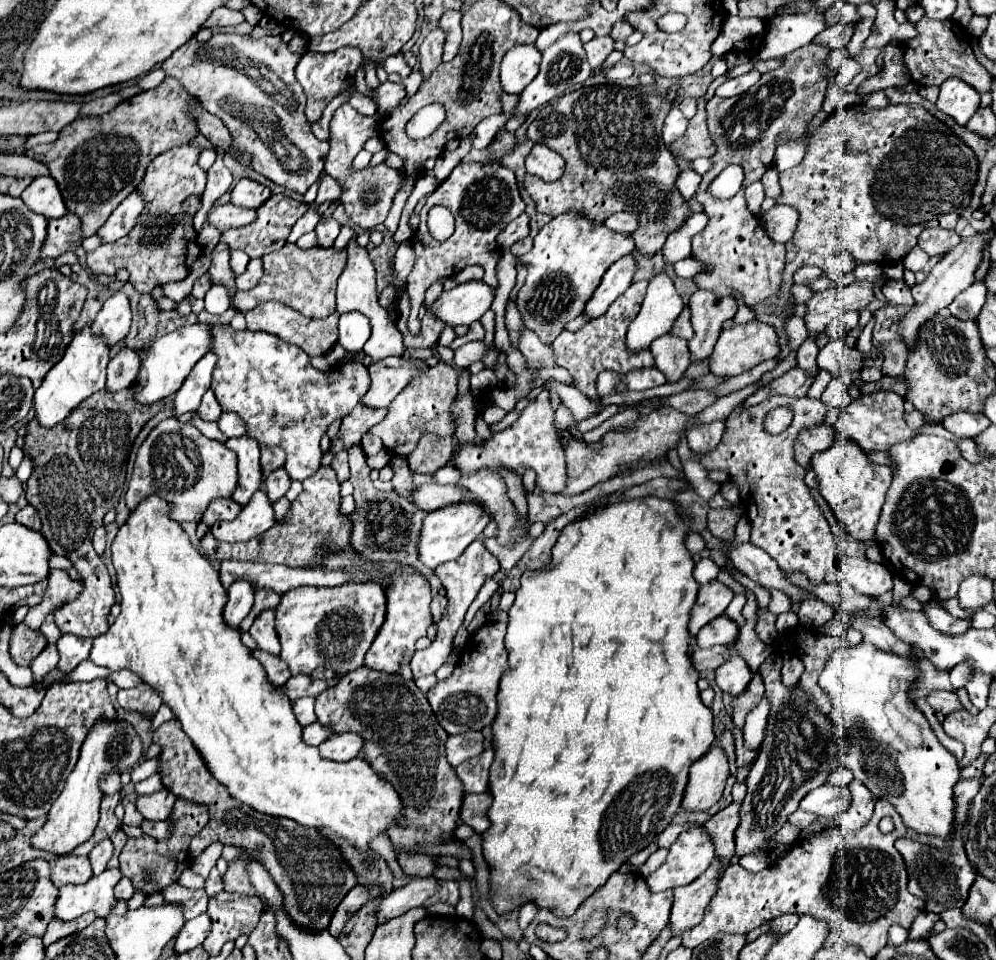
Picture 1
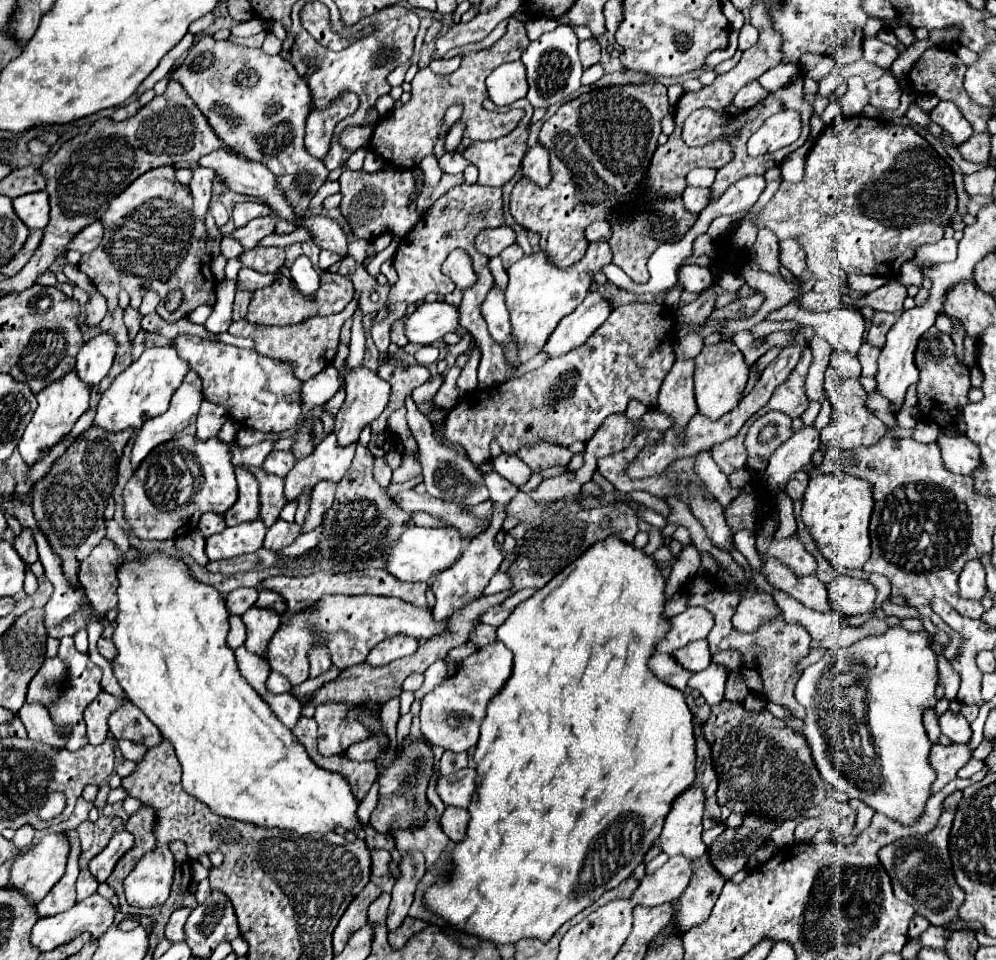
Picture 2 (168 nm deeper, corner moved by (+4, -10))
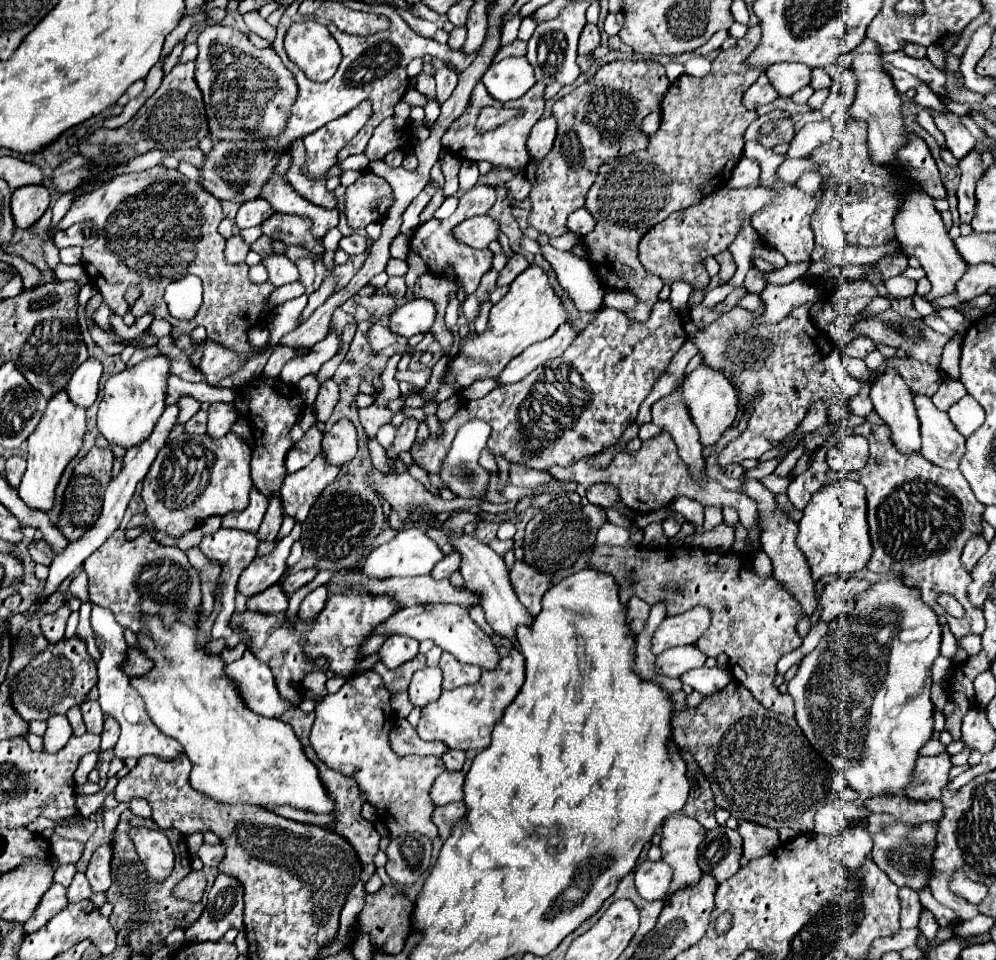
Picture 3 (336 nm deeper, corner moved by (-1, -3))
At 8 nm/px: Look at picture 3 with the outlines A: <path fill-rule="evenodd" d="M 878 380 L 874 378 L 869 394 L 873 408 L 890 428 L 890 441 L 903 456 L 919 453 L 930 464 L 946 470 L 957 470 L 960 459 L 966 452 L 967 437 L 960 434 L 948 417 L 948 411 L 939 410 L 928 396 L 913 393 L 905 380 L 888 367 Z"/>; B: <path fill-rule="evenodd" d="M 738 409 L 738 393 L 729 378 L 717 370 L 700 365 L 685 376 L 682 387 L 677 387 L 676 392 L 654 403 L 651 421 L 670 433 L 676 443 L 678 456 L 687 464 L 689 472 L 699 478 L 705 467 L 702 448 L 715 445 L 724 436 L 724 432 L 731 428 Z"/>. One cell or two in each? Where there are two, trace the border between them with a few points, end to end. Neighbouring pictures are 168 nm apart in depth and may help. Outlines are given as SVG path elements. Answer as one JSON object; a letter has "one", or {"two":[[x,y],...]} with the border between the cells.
{"A":{"two":[[913,393],[912,401],[917,415],[920,438],[919,452]]},"B":{"two":[[681,387],[681,400],[687,410],[689,419],[697,431],[699,443],[702,447]]}}

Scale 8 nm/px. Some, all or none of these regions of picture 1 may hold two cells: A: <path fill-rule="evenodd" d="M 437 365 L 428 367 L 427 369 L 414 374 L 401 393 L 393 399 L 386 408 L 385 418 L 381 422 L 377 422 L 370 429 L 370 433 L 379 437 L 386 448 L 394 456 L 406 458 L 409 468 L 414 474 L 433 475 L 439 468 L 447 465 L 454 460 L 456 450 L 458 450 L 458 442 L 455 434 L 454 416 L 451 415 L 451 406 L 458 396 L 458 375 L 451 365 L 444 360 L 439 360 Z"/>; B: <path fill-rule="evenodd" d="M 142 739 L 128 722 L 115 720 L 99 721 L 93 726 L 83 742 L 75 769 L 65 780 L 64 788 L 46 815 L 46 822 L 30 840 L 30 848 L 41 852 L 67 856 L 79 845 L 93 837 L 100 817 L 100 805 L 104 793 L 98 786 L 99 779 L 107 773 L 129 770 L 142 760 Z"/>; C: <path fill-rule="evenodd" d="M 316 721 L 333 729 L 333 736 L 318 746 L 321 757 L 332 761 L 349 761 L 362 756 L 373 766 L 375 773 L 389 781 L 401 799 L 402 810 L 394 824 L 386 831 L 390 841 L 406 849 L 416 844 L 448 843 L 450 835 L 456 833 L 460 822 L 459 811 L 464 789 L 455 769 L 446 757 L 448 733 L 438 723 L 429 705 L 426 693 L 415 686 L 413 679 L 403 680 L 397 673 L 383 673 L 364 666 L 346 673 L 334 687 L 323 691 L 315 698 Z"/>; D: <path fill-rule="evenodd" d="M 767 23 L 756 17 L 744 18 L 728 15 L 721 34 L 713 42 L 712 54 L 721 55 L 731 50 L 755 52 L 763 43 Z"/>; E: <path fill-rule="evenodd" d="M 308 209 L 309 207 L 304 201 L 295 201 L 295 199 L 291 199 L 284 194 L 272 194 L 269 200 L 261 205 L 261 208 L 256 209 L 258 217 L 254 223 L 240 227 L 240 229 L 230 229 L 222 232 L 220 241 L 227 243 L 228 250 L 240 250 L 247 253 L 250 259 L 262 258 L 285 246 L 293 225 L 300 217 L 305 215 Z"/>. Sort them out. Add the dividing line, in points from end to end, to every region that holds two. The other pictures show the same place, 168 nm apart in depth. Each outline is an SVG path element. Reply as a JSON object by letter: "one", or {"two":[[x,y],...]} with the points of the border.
{"A":{"two":[[453,436],[440,436],[435,433],[425,434],[405,457]]},"B":"one","C":{"two":[[334,734],[356,732],[363,740],[363,747],[359,752],[360,755]]},"D":"one","E":"one"}

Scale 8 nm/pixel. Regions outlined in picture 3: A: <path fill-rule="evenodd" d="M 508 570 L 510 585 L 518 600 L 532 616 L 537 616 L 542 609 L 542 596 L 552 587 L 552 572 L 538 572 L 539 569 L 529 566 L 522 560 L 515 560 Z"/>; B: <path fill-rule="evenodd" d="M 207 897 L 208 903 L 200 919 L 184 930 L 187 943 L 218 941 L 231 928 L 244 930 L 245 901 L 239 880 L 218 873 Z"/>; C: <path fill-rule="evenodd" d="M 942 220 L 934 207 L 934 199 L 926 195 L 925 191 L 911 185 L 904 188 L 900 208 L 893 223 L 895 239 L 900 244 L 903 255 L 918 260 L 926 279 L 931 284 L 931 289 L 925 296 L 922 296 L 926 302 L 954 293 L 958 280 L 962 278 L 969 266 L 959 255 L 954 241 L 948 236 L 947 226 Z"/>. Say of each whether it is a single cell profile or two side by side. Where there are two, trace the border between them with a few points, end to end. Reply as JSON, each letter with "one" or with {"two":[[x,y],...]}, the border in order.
{"A":"one","B":"one","C":"one"}

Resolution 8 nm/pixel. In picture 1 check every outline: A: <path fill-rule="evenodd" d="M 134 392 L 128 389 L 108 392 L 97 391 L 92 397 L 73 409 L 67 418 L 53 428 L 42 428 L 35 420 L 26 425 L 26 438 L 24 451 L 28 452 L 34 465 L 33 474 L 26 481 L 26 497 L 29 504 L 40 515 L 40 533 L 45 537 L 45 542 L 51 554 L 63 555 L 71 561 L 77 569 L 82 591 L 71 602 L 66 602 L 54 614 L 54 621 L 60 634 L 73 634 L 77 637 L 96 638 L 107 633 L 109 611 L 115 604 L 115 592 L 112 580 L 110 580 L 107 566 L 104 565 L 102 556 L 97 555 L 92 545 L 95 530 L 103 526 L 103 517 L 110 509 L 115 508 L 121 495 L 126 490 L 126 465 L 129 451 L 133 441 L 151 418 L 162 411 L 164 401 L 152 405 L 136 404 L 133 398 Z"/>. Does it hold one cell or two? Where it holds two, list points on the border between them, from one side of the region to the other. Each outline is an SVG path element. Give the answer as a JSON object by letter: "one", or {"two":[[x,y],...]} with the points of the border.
{"A":"one"}

